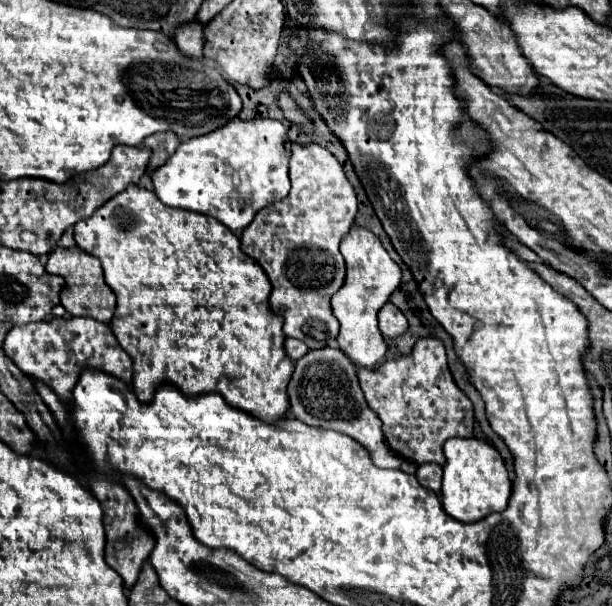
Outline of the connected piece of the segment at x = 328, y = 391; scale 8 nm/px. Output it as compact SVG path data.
M325 346L319 350L309 350L303 358L295 362L295 370L291 382L287 386L289 394L289 414L307 422L309 426L327 426L331 430L339 430L363 446L371 450L371 458L375 466L383 468L401 468L403 458L389 450L383 438L383 424L379 416L367 406L363 392L357 382L357 368L351 360L343 358L343 352L333 346Z

